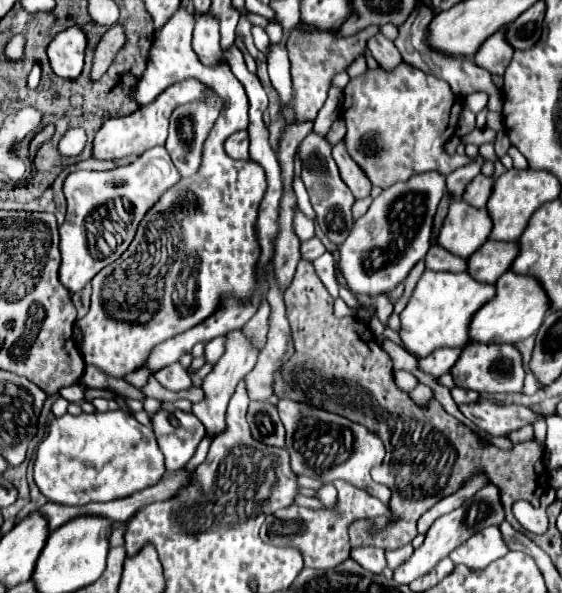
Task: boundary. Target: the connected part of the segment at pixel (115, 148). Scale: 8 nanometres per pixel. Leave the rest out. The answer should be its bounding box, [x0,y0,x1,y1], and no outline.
[92,78,210,160]

